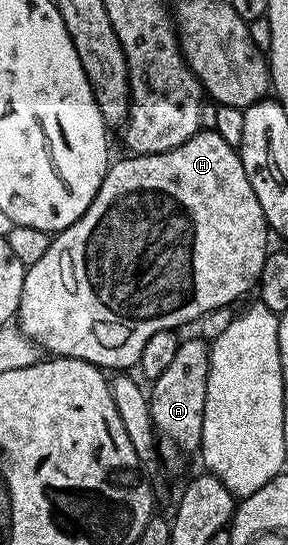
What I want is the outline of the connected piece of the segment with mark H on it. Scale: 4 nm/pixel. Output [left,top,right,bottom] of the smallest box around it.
[16,131,271,371]

